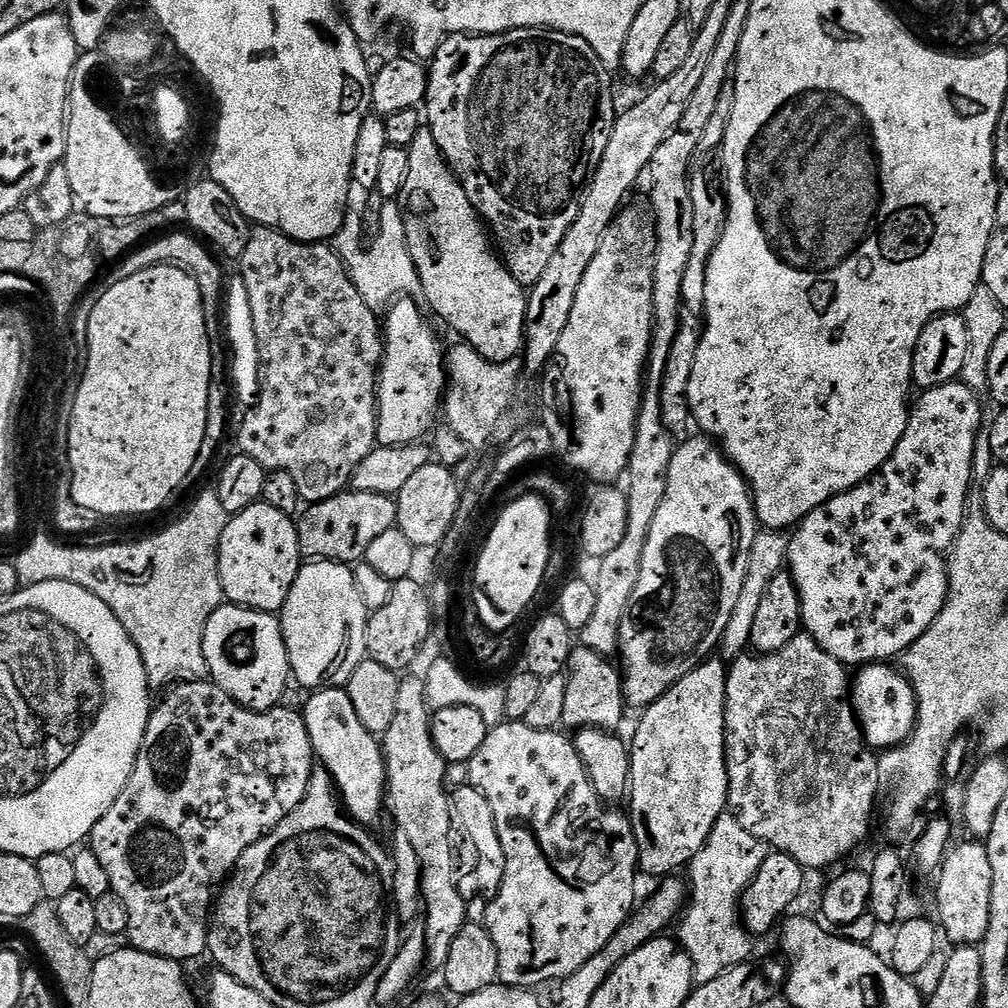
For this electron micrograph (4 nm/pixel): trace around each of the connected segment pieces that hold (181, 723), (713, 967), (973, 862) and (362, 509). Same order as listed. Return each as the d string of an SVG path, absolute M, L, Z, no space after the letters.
M208 678L173 683L161 696L164 697L158 700L148 717L146 734L140 747L141 753L144 754L156 752L152 756L156 773L153 776L137 775L129 780L120 797L114 802L114 806L110 806L110 810L94 826L90 847L94 854L98 854L98 862L102 862L102 867L106 869L112 887L111 892L118 894L118 898L126 902L126 910L130 913L130 926L126 933L127 943L146 954L187 962L195 956L205 955L208 952L210 913L213 911L218 889L231 877L232 870L242 858L244 851L254 846L254 842L258 842L266 834L273 832L308 796L308 787L312 785L314 775L312 767L317 767L318 761L310 742L310 734L306 730L306 722L297 709L295 712L292 708L277 706L265 712L252 712L249 708L243 708L234 698L230 698L226 690L222 690Z
M725 814L718 818L714 830L710 830L710 838L706 838L702 850L698 850L698 854L691 864L687 865L686 880L690 885L690 895L678 921L678 929L680 928L678 943L681 948L686 950L686 954L690 954L694 981L697 985L714 982L714 978L718 978L718 974L753 959L752 943L754 940L744 928L740 914L740 901L744 898L744 891L748 889L750 882L758 874L765 855L766 845L758 838L754 838L754 834L750 834L750 830L745 830L742 827L742 822L738 822L736 816Z
M980 842L968 843L972 844L957 843L949 851L938 873L940 881L936 884L936 912L940 915L938 924L952 946L983 945L990 926L992 871L988 849Z
M345 490L334 498L308 504L299 513L296 529L301 557L309 561L334 560L338 564L355 565L363 561L370 542L383 532L396 527L396 502L393 497L377 492Z

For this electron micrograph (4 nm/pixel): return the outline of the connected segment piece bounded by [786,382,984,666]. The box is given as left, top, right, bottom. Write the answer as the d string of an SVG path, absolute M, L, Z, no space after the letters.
M953 382L950 384L943 384L937 388L929 388L919 393L920 397L915 397L914 403L911 405L908 414L908 425L904 431L904 437L898 442L898 446L894 450L894 454L889 460L881 466L880 471L870 477L869 480L864 480L858 486L854 486L849 492L838 494L834 498L830 498L830 502L826 502L822 506L818 506L818 510L814 510L807 516L805 520L800 521L796 525L794 531L791 533L791 540L789 542L789 552L787 558L787 567L790 569L792 577L798 586L798 592L802 598L802 618L804 619L803 631L807 635L814 638L814 642L818 642L818 646L822 646L822 650L826 650L826 654L830 654L834 658L838 658L838 662L845 666L867 666L877 662L892 662L892 659L903 657L904 652L914 642L918 642L918 638L922 638L922 634L926 634L926 630L938 618L938 614L944 609L944 603L948 601L948 561L946 557L952 551L952 545L956 543L956 536L960 529L964 527L964 518L968 511L968 494L974 484L974 461L976 459L976 446L982 436L982 428L980 432L980 419L983 418L984 412L980 409L981 397L973 392L971 388L966 387L963 382Z

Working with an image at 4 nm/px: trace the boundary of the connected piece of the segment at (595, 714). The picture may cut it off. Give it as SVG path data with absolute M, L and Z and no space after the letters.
M583 646L573 647L572 657L566 669L566 703L562 709L563 727L579 730L602 728L616 730L624 720L624 681L619 667L612 665L607 656Z

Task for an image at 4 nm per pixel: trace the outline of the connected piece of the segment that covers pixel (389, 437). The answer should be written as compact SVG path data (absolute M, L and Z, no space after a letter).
M412 298L395 301L386 313L388 321L385 319L382 324L384 361L380 364L380 383L376 385L376 439L386 448L423 441L436 420L436 411L441 411L445 395L446 348L436 341L435 330L416 303Z

